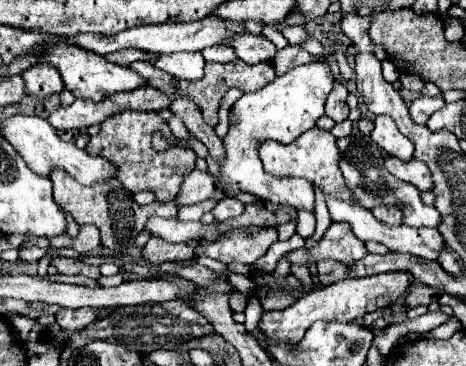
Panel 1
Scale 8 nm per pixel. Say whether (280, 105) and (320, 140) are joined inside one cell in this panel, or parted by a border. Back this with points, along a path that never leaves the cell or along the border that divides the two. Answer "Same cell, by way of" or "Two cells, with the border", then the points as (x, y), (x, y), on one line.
Two cells, with the border (262, 162), (259, 156), (259, 148), (262, 146), (262, 143), (274, 140), (278, 143), (290, 144), (302, 133), (316, 126)

